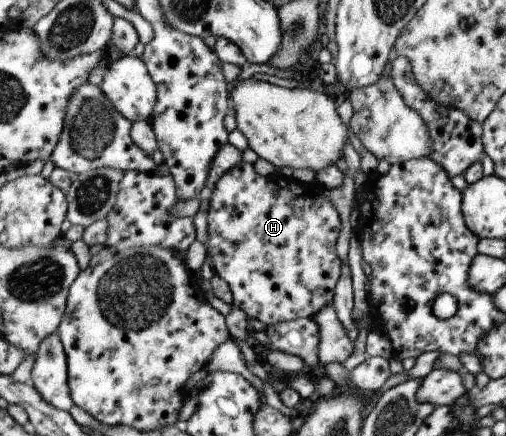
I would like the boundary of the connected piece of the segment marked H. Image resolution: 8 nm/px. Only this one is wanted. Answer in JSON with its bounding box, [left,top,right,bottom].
[203,161,343,327]

